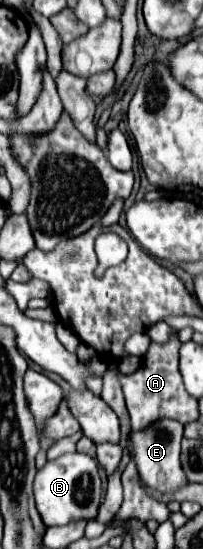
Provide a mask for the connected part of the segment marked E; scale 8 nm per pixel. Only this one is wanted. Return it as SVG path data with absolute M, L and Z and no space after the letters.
M157 419L151 425L133 431L131 443L133 443L133 459L139 471L139 477L157 491L177 491L183 487L187 477L183 475L179 453L181 453L181 439L183 439L183 423L175 419Z

